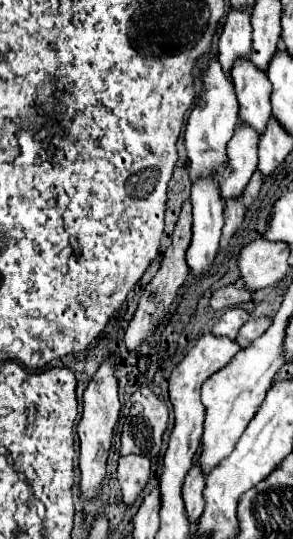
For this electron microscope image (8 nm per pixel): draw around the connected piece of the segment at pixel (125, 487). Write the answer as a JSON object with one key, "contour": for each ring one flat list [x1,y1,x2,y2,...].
{"contour":[[126,455,118,461,118,481,122,487,122,497,128,507,144,493,150,481,150,461,140,455]]}

